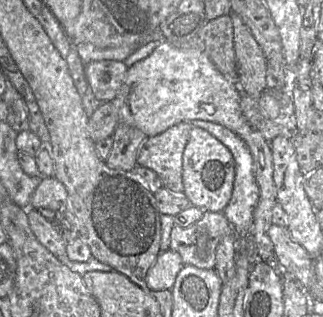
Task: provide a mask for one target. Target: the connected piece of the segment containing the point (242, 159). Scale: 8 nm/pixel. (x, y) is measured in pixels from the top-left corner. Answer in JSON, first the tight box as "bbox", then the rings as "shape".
{"bbox":[189,119,259,236],"shape":[[[195,119],[189,122],[192,126],[201,127],[212,134],[229,149],[233,156],[235,163],[233,190],[229,203],[223,210],[223,214],[233,227],[236,236],[245,236],[251,231],[253,213],[259,198],[259,188],[254,176],[254,165],[251,153],[245,142],[227,127],[215,122],[201,119]]]}

